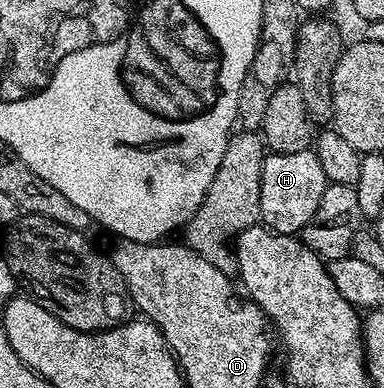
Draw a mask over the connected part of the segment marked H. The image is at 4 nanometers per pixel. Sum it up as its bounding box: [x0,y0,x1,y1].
[260,148,330,234]

